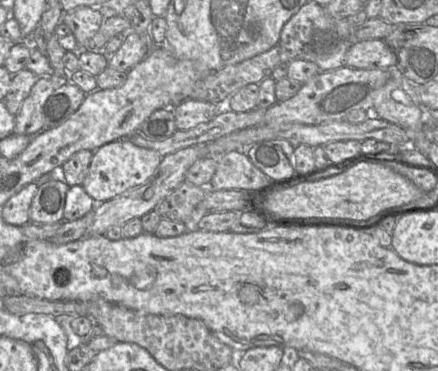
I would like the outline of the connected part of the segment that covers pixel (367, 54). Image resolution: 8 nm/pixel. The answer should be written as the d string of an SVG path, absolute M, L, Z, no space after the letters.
M381 39L354 42L345 59L345 66L356 69L393 70L396 65L395 52Z

